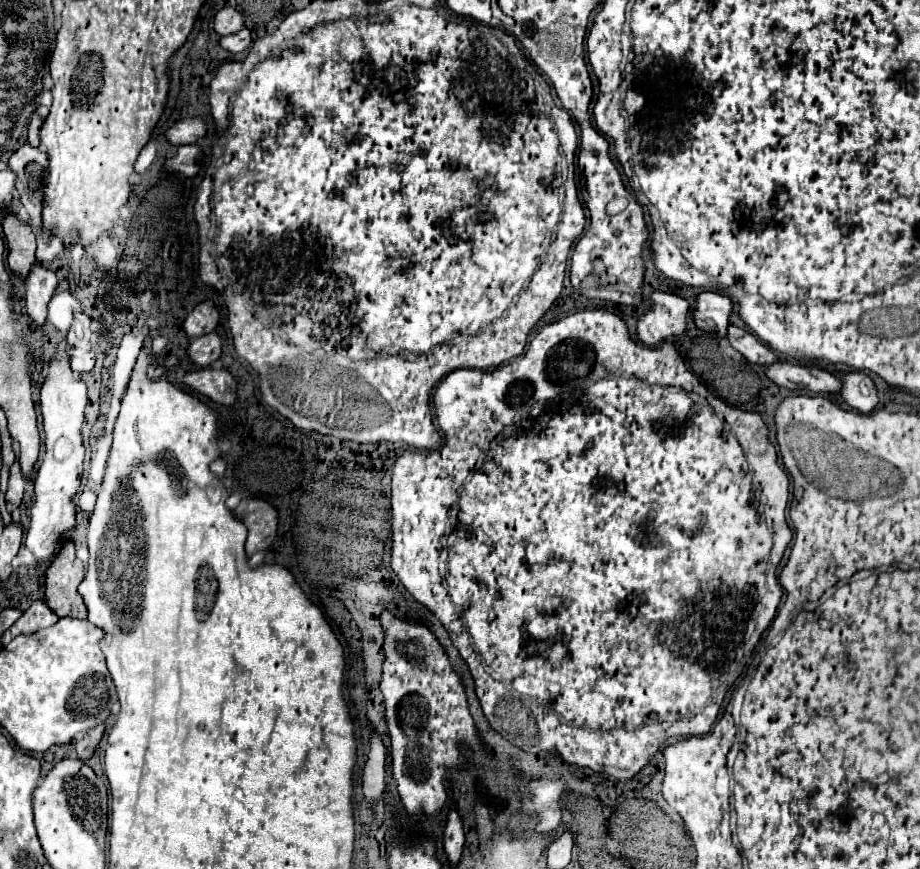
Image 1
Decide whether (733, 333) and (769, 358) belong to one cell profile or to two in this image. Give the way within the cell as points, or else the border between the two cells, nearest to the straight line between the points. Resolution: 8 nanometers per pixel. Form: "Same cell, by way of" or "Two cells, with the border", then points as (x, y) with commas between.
Same cell, by way of (735, 343), (762, 352)

